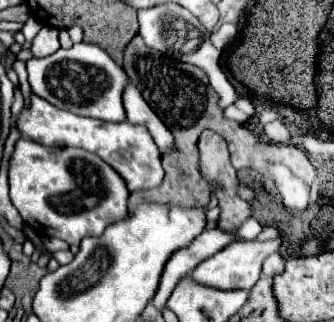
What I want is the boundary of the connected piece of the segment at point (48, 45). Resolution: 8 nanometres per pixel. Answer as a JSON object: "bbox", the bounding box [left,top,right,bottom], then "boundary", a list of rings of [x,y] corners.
{"bbox":[31,26,60,58],"boundary":[[[43,26],[34,38],[31,52],[34,57],[43,58],[55,53],[60,48],[59,30],[51,26]]]}

